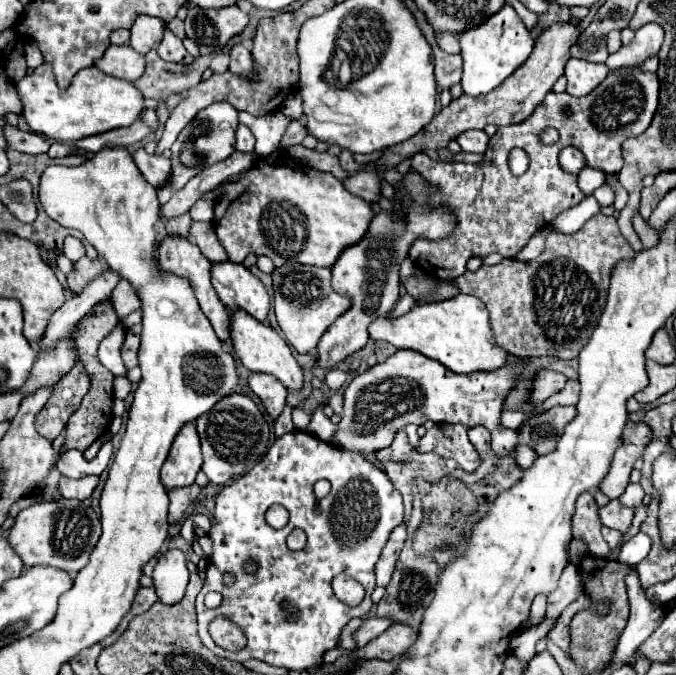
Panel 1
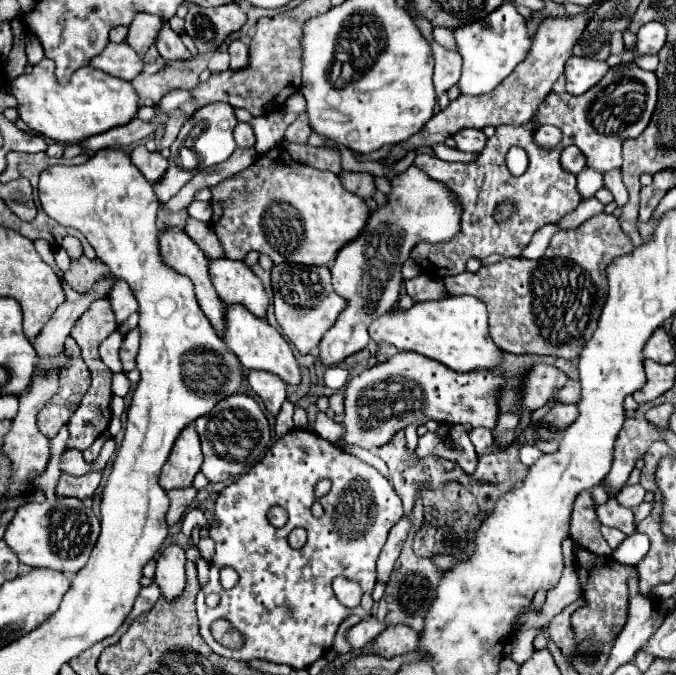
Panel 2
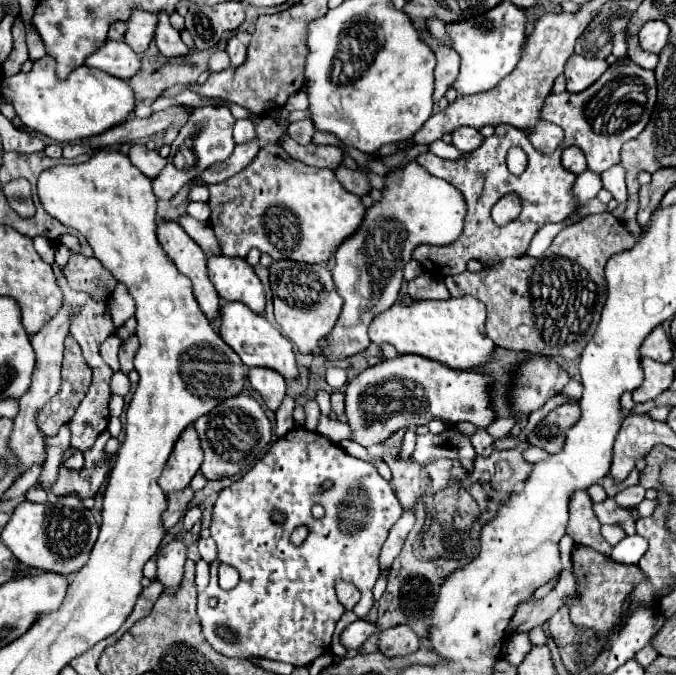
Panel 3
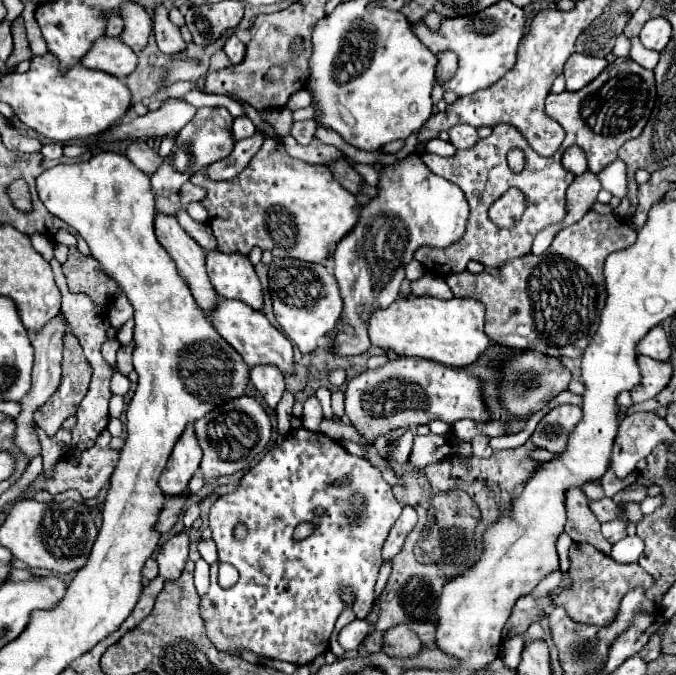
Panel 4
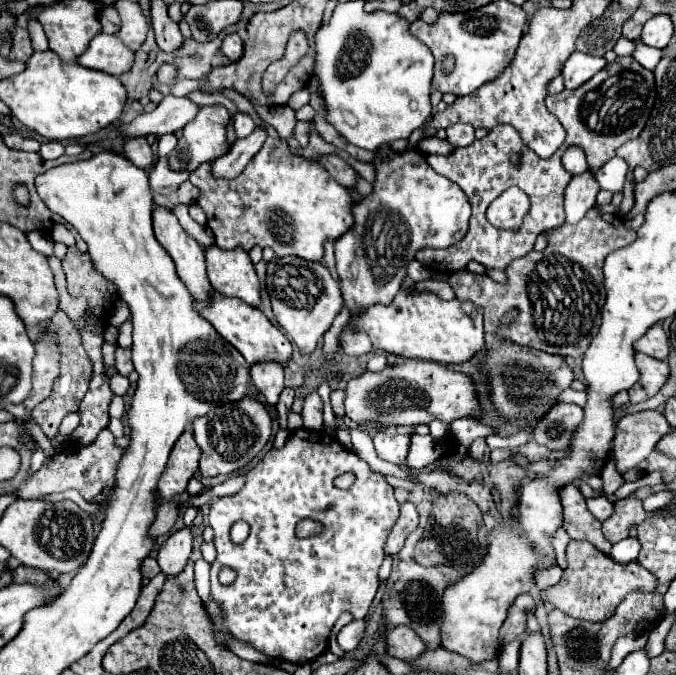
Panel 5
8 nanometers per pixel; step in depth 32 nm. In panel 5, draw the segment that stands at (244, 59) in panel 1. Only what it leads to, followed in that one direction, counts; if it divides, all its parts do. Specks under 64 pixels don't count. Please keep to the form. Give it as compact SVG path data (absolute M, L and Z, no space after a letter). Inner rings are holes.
M236 32L228 34L228 36L224 38L224 42L222 42L222 52L230 58L230 62L234 62L234 60L238 60L238 58L242 56L242 48L244 48L242 38L240 38Z

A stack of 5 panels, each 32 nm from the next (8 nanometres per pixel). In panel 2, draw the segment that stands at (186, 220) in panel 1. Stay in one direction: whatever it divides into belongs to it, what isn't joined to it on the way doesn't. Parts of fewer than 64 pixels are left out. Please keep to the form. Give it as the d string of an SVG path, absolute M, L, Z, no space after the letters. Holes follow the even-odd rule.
M159 203L157 219L162 220L163 224L166 227L178 227L180 230L184 230L186 225L186 220L188 218L188 213L186 210L177 212L177 213L167 213L165 203Z

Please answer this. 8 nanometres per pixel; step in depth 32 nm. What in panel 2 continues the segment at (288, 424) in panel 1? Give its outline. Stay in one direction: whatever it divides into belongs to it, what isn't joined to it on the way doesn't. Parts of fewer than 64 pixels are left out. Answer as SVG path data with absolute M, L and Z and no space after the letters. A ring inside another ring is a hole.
M286 400L276 416L276 424L274 424L274 432L276 436L284 436L286 432L290 432L294 428L294 422L292 422L292 412L294 412L294 404L290 400Z

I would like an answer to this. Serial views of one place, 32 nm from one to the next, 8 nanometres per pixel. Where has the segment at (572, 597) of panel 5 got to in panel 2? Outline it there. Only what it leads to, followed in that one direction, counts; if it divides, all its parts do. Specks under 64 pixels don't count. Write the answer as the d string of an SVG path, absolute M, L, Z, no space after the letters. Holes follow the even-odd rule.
M578 548L574 556L576 574L580 578L582 598L584 606L576 608L572 612L572 626L576 632L576 640L590 638L594 642L600 642L596 654L602 654L608 650L608 644L626 624L628 618L628 580L638 578L638 570L634 566L618 564L616 560L610 560L606 556L598 556L590 552L588 548Z

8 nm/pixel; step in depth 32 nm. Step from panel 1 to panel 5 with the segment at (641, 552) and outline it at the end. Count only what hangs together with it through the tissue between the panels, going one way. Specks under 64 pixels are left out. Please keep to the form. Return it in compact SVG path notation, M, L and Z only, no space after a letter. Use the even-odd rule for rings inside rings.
M624 538L622 542L616 542L610 550L610 556L616 562L634 562L638 558L640 552L640 542L636 538Z

